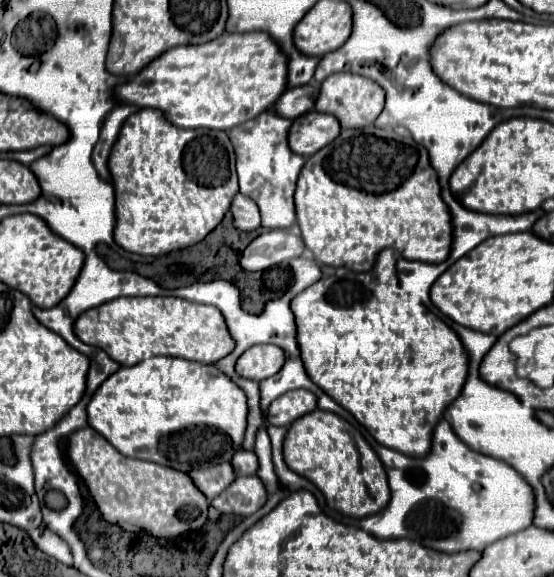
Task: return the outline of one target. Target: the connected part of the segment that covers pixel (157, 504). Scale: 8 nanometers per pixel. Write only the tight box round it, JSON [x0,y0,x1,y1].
[68,426,208,538]

